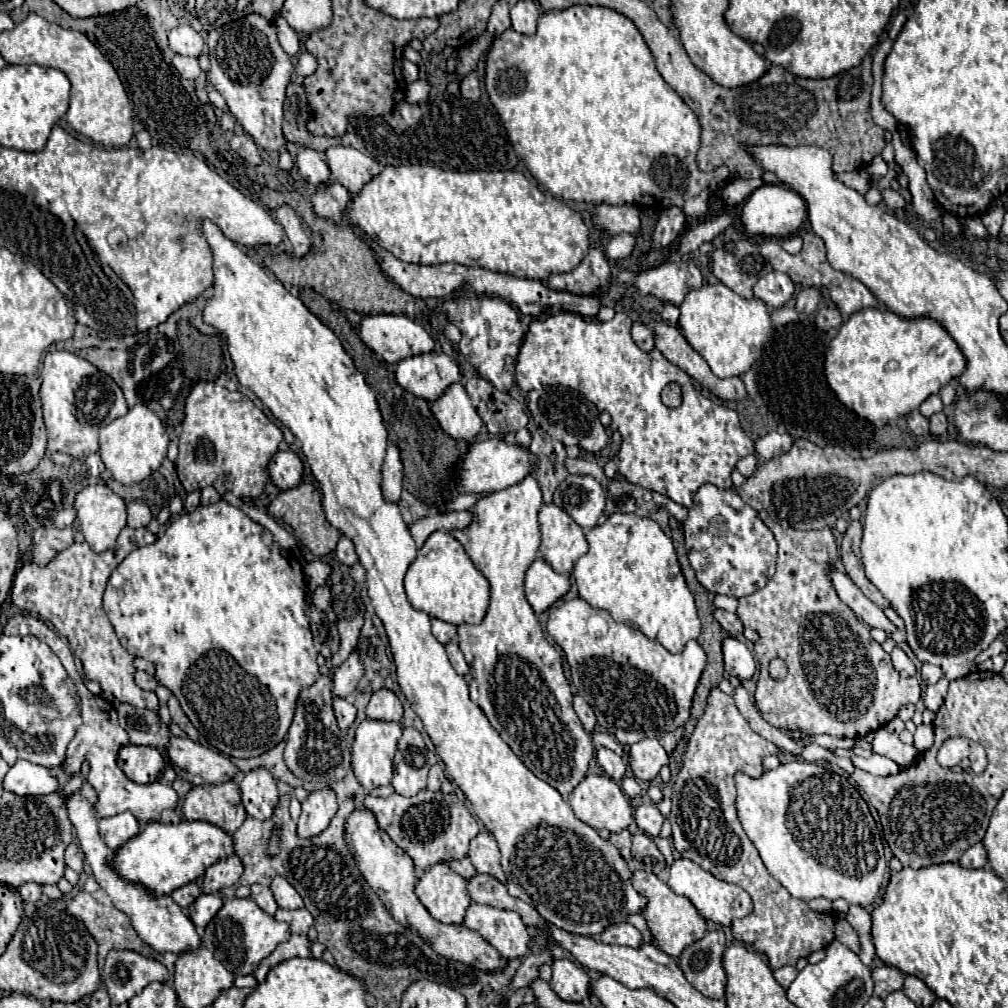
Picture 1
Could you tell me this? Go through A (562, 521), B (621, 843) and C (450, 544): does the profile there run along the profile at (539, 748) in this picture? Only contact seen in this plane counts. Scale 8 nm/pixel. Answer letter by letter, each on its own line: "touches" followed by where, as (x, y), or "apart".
A: touches (539, 529)
B: apart
C: touches (480, 572)

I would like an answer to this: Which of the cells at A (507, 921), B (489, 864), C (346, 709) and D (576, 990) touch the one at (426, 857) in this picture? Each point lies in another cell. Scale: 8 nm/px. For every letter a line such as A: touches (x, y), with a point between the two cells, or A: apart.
A: apart
B: touches (471, 840)
C: apart
D: apart

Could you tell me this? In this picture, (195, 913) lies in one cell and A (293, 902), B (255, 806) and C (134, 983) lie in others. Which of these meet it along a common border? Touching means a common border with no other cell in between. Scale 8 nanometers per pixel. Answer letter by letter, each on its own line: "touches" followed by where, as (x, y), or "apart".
A: apart
B: apart
C: apart

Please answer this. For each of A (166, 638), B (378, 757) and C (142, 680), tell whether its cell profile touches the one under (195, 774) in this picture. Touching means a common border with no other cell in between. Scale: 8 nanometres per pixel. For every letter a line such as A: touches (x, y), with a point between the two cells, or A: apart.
A: touches (217, 750)
B: apart
C: apart

